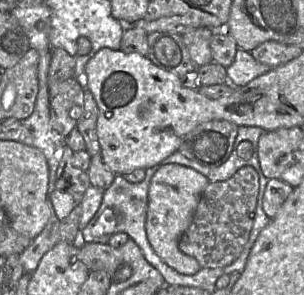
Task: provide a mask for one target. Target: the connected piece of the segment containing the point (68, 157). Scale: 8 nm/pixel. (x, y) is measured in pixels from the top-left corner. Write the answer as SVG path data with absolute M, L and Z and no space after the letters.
M66 145L60 153L55 189L70 194L75 205L80 205L86 190L90 186L87 172L74 166L74 151Z

